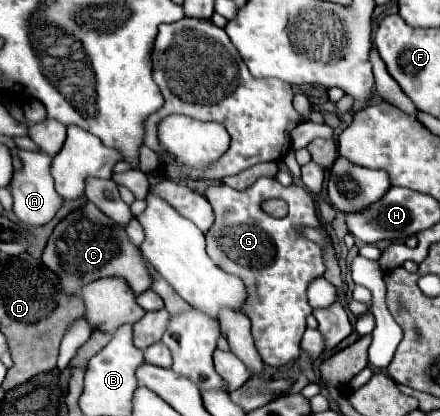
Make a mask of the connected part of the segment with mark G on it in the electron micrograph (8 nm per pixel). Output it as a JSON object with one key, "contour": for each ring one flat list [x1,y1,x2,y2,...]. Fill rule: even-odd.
{"contour":[[262,177,248,189,232,189,228,185,210,185,206,189,206,199,212,205,216,213,216,221,212,229,206,233,206,251,212,257,212,261,222,267,228,273,238,275,246,289,248,289,248,301,246,301,246,315,252,321,252,335,256,341,256,347,264,359,266,365,286,365,300,355,300,341,302,333,306,329,306,317,312,313,312,307,308,305,306,289,312,279,324,275,324,259,322,259,322,247,314,241,308,241,306,237,298,237,300,227,316,227,320,225,320,219,316,215,316,205,312,195,300,187,300,185,280,185,272,177],[266,199,284,199,288,203,288,215,284,219,274,219,270,217,264,209,262,203]]}

